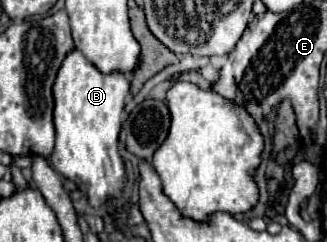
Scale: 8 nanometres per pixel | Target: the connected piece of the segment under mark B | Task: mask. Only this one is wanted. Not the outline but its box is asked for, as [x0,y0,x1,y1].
[51,50,129,206]

